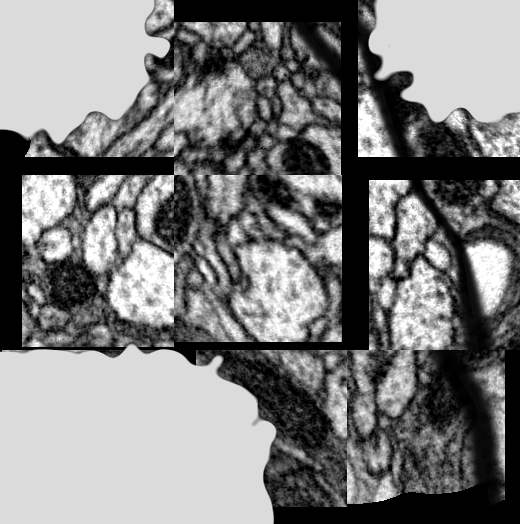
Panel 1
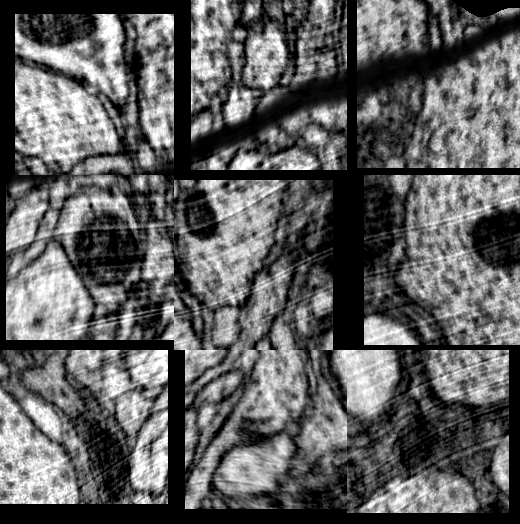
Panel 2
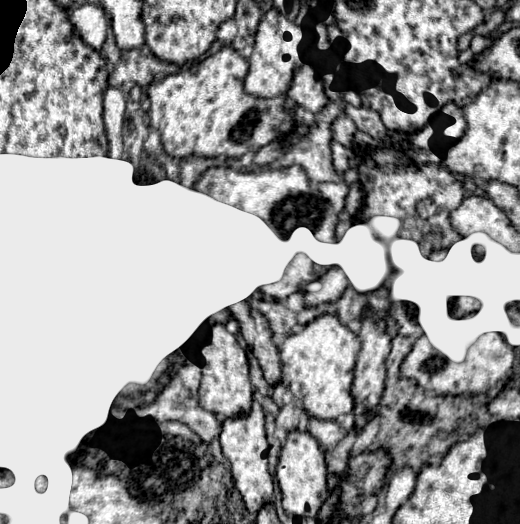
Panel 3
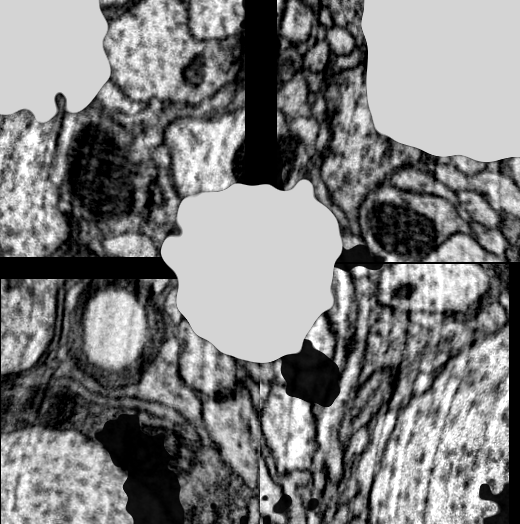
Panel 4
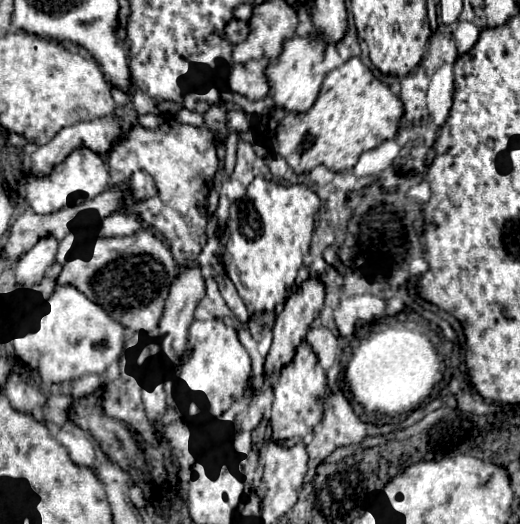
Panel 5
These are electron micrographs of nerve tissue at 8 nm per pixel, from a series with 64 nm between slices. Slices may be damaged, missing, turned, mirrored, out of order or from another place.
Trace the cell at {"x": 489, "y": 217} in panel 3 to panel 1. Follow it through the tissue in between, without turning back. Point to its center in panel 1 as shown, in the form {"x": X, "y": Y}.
{"x": 94, "y": 123}

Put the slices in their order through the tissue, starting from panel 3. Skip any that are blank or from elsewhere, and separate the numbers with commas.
3, 4, 5, 2, 1

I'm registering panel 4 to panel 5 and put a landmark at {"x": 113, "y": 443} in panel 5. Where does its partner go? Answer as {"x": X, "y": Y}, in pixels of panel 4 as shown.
{"x": 392, "y": 380}

